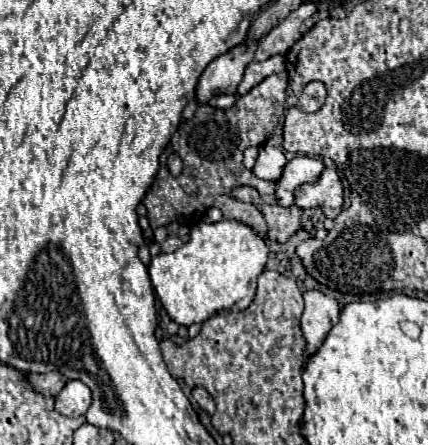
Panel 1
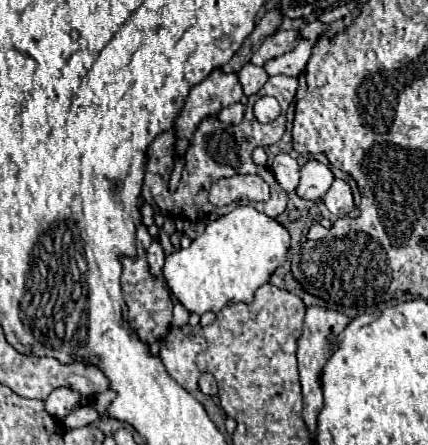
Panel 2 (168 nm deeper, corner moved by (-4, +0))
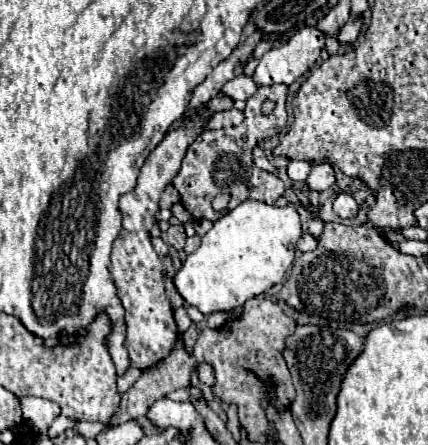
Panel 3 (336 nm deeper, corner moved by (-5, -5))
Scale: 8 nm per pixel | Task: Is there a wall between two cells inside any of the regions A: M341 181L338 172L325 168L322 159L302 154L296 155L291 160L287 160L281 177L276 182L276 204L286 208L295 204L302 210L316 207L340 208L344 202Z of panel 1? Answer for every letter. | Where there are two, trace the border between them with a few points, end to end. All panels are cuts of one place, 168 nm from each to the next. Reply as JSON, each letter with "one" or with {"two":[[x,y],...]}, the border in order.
{"A":{"two":[[324,167],[316,179],[309,183],[303,183],[293,192],[294,203]]}}

